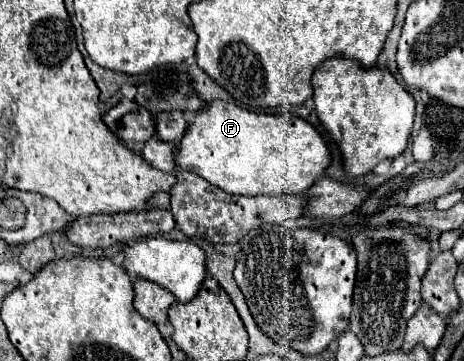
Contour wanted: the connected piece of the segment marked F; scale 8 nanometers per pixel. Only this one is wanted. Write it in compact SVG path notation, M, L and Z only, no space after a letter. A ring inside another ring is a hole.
M228 101L208 103L178 143L176 165L232 195L302 195L330 167L326 139L304 119L246 111Z

